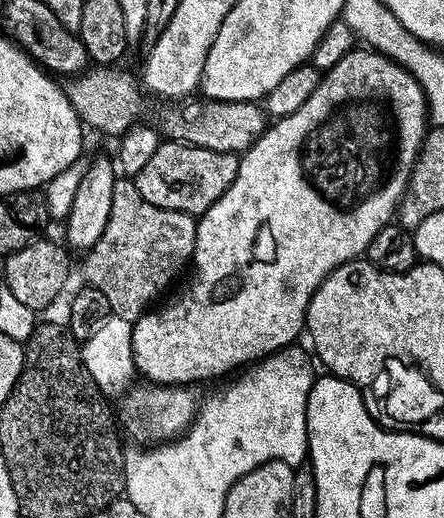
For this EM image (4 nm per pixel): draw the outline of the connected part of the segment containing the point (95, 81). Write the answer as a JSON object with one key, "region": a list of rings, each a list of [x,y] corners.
{"region":[[[97,64],[86,68],[80,74],[70,77],[69,83],[64,83],[63,89],[69,97],[71,108],[75,108],[78,118],[86,127],[102,130],[105,134],[120,136],[130,130],[141,114],[141,94],[143,86],[125,70],[117,70],[113,64]]]}

